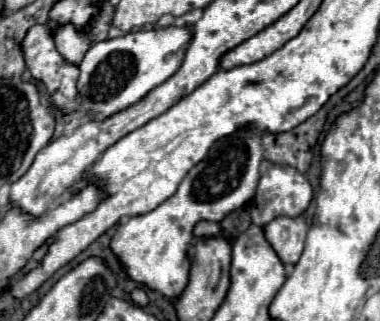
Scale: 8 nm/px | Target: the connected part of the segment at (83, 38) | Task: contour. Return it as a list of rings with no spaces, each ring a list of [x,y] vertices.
[[[91,22],[83,28],[75,26],[75,24],[63,24],[55,30],[53,38],[55,38],[55,46],[59,50],[59,54],[69,62],[79,66],[83,56],[87,54],[87,50],[93,46],[93,40],[89,36],[91,30]]]

